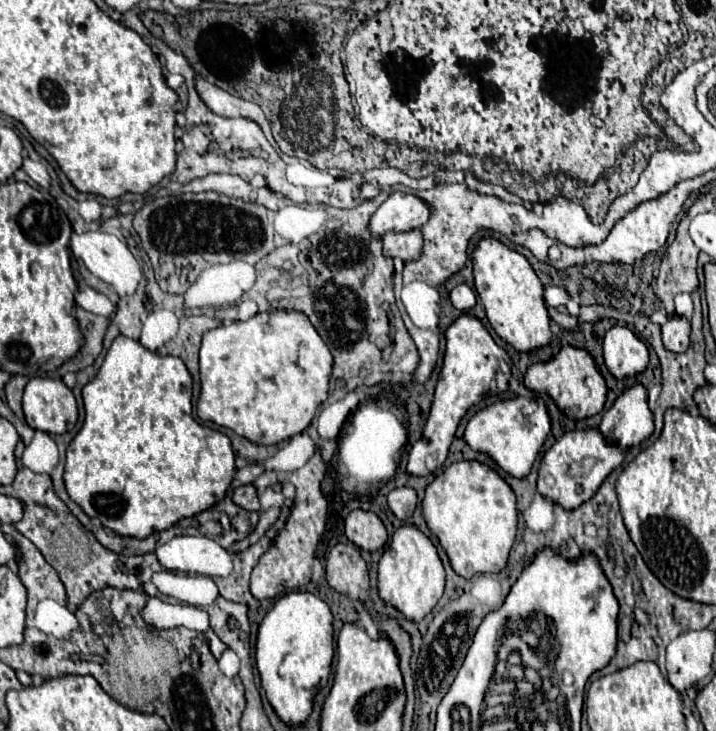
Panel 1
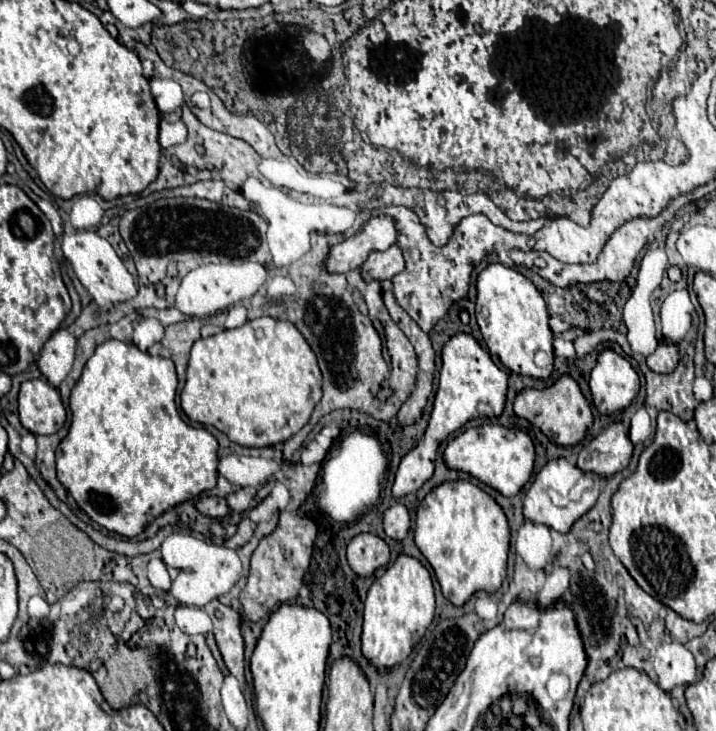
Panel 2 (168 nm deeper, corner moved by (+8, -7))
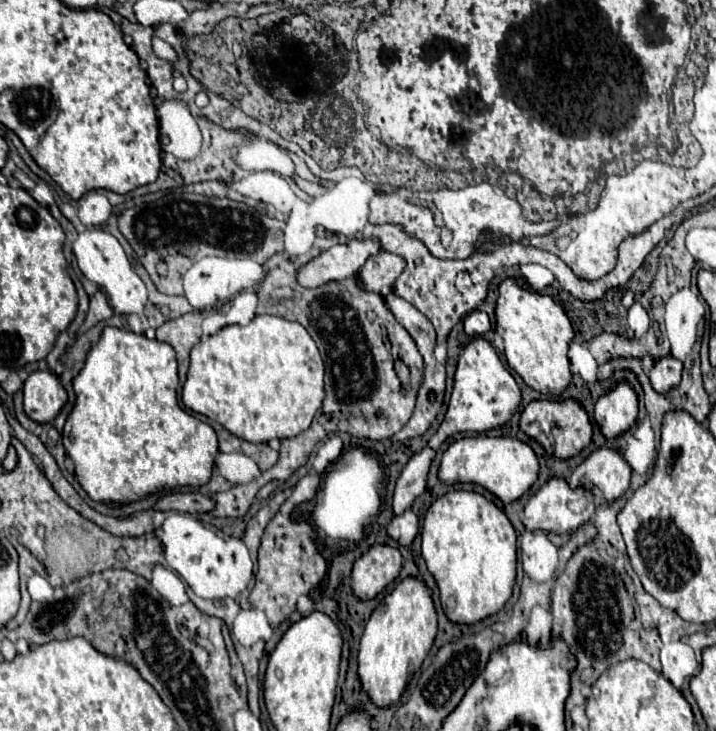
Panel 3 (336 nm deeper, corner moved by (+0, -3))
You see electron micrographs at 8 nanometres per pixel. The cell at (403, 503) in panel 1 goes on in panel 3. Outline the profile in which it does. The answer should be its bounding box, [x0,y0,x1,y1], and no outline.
[387,511,419,547]

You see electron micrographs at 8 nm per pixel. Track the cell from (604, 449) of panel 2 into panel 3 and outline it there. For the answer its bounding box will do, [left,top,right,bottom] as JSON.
[569,449,631,503]

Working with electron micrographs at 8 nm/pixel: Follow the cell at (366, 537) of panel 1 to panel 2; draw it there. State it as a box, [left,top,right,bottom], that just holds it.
[347,533,389,577]

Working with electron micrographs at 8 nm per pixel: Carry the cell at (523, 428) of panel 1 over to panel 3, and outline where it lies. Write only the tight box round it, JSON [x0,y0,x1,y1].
[439,437,539,503]

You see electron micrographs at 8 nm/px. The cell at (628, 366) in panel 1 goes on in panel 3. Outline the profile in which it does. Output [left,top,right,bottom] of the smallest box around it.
[595,383,637,439]

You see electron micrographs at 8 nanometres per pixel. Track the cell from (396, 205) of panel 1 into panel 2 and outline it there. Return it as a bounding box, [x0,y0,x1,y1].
[327,215,397,273]

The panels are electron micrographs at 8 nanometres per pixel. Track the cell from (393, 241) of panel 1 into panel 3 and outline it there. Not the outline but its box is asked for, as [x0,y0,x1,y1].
[359,253,405,293]

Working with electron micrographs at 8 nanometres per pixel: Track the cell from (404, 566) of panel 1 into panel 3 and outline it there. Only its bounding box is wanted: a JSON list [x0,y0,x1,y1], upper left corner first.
[357,577,437,709]

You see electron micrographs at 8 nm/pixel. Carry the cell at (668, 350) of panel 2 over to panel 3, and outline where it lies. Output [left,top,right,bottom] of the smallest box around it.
[649,357,683,393]

